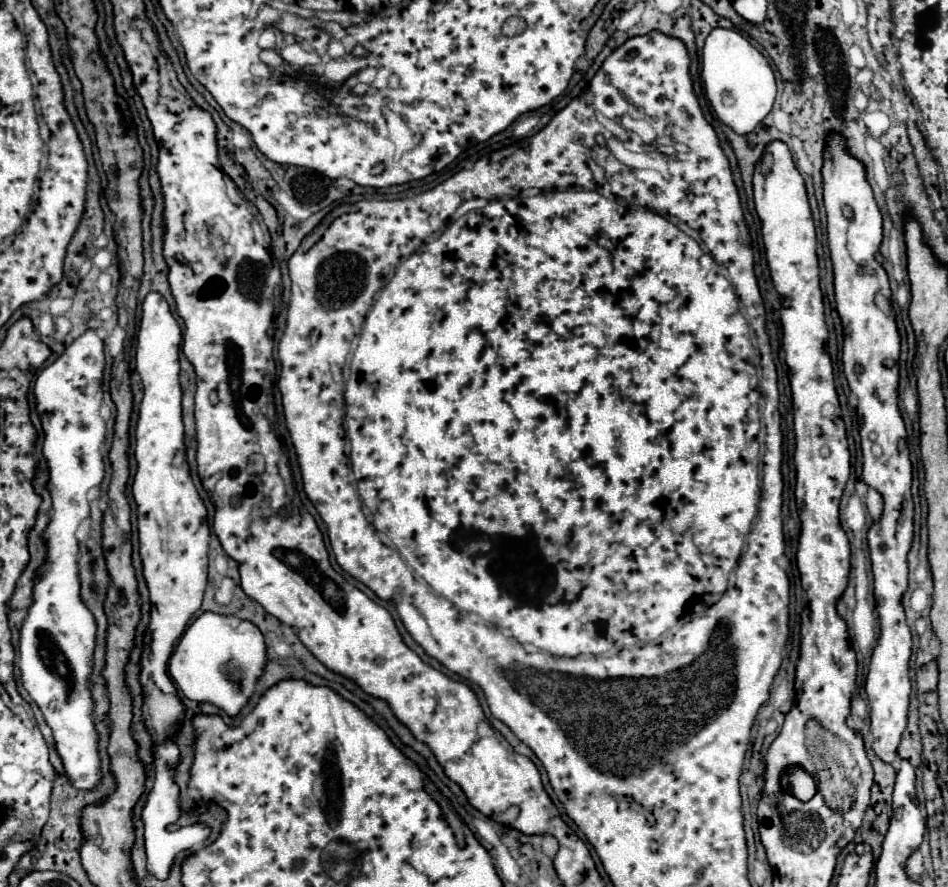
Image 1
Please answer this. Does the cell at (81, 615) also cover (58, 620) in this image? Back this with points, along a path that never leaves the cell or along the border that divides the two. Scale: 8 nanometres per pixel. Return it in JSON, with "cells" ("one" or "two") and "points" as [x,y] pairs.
{"cells":"one","points":[[70,620]]}

